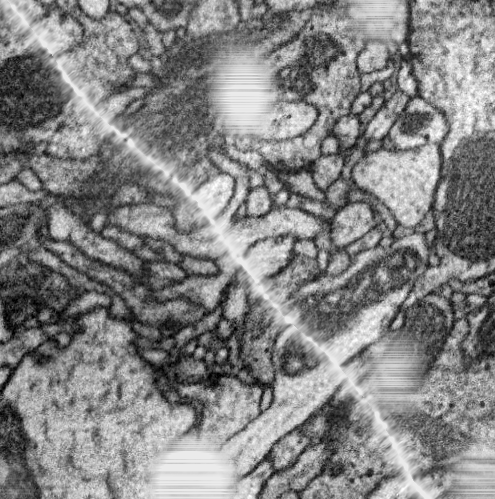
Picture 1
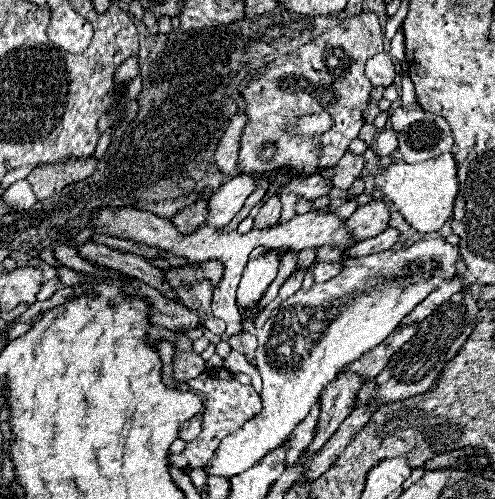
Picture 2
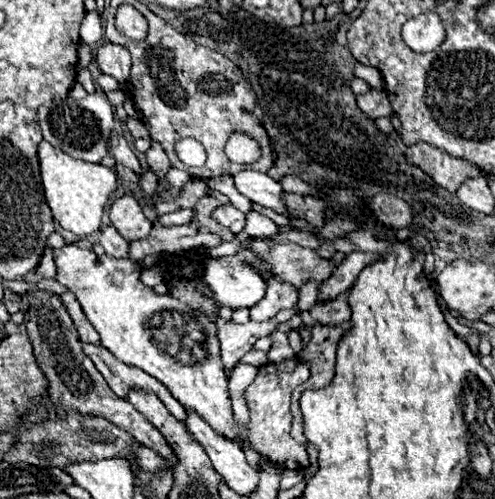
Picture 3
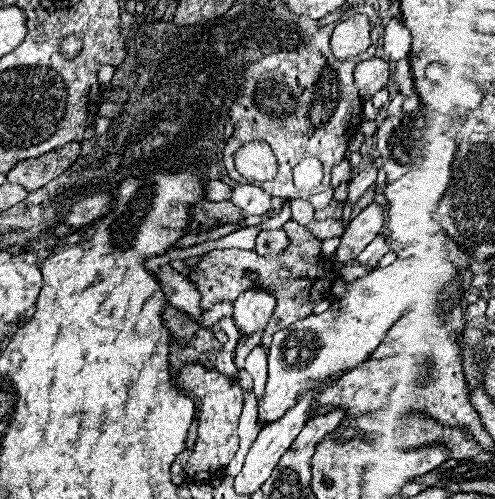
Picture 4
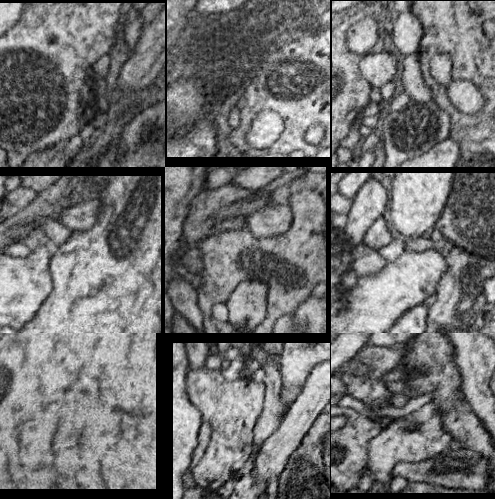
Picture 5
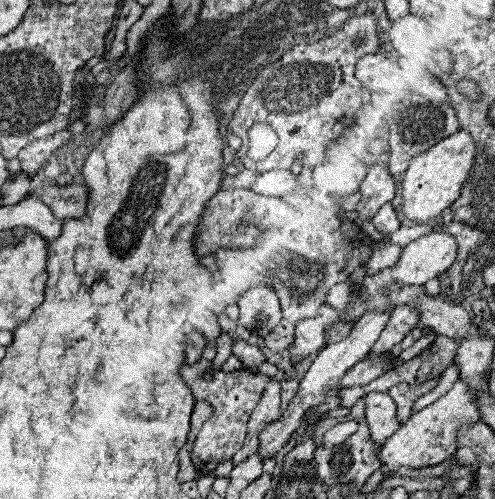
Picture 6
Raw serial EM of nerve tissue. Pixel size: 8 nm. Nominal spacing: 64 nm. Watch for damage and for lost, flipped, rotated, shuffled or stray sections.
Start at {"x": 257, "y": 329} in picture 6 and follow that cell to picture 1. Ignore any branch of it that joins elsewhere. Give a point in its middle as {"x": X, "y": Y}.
{"x": 267, "y": 257}

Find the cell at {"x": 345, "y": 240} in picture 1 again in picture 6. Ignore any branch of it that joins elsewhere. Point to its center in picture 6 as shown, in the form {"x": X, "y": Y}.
{"x": 378, "y": 188}

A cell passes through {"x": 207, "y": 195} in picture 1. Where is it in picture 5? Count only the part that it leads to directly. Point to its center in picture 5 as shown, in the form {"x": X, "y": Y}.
{"x": 259, "y": 177}

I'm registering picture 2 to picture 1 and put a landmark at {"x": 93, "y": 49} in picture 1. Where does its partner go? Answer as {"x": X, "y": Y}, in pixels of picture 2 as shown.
{"x": 98, "y": 52}

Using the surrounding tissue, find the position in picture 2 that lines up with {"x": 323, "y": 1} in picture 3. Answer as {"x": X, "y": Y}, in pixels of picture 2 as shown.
{"x": 159, "y": 0}

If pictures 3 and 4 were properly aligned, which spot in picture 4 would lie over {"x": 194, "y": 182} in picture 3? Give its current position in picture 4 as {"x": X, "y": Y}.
{"x": 302, "y": 205}

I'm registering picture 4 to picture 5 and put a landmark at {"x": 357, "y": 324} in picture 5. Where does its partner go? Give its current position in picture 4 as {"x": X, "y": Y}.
{"x": 349, "y": 333}

